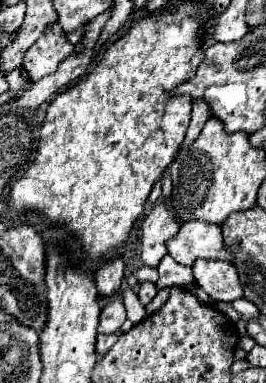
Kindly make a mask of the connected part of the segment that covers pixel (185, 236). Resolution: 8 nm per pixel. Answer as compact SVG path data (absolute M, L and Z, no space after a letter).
M206 222L182 224L180 232L168 240L168 254L184 266L192 266L194 260L226 260L232 262L234 244L226 246L222 228Z

